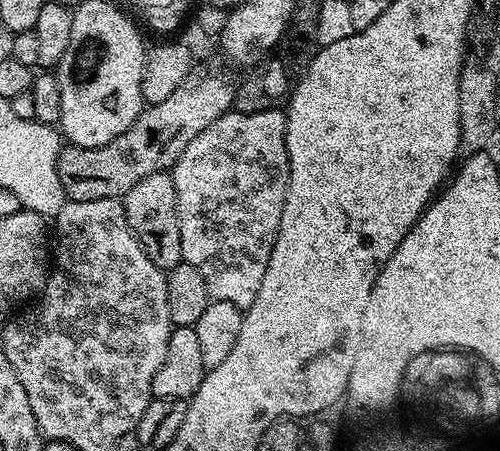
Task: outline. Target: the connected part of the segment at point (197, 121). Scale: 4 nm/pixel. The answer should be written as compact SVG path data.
M194 73L183 85L175 88L167 100L154 106L146 105L135 124L131 124L123 136L115 136L111 144L99 148L62 145L57 167L59 184L63 184L66 199L70 202L124 199L125 194L143 180L143 176L168 171L179 156L183 156L183 148L187 148L203 128L215 124L219 116L233 110L234 89L234 83L229 83L221 74Z

